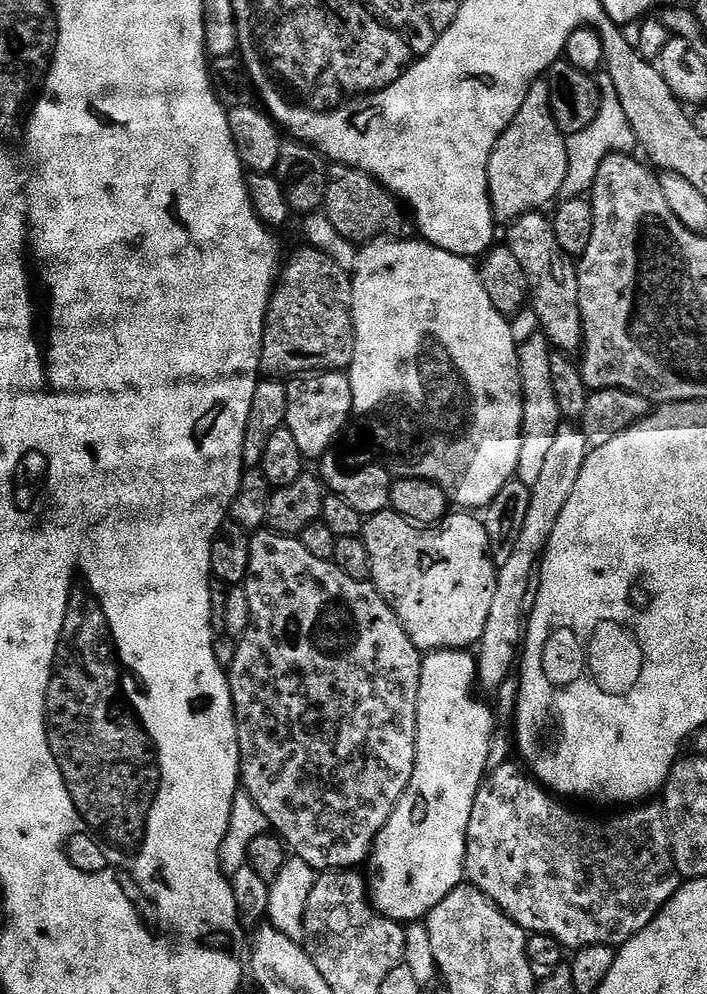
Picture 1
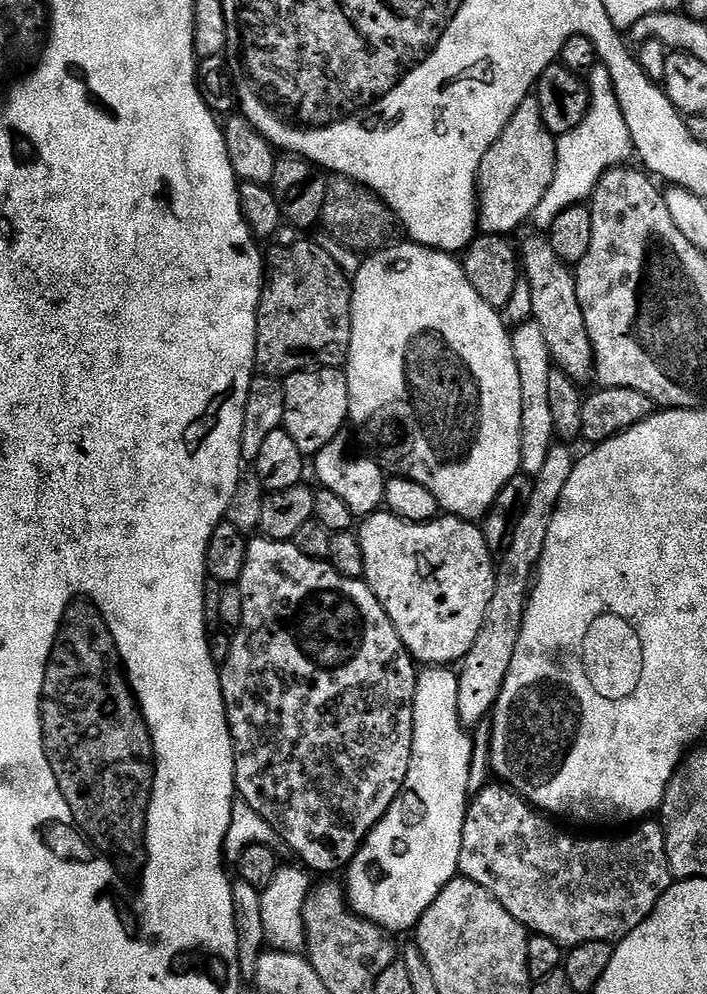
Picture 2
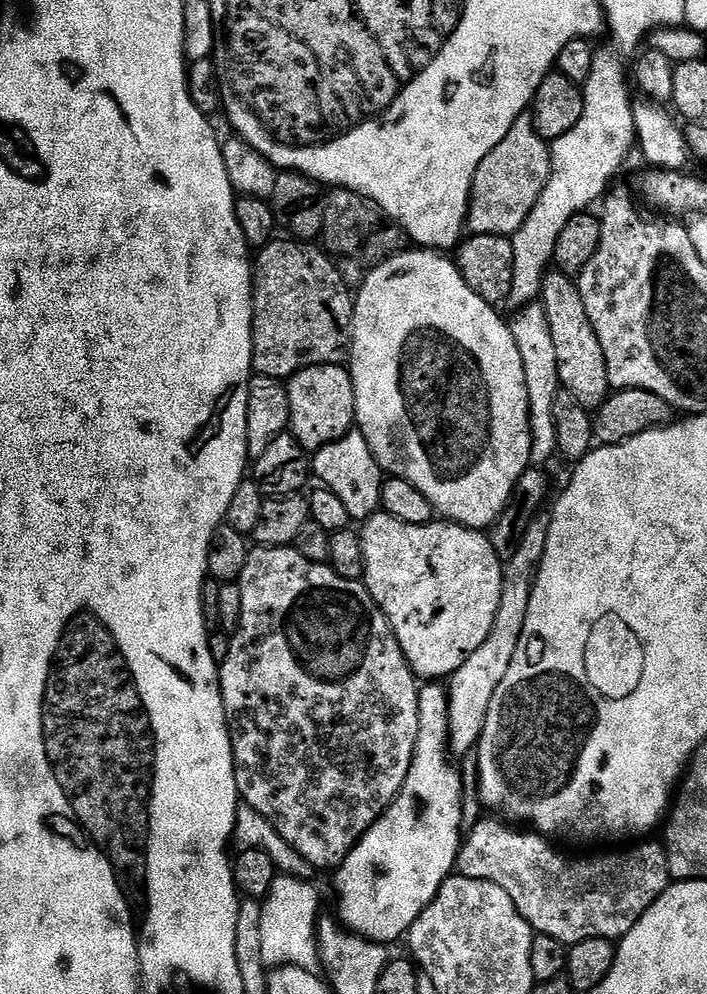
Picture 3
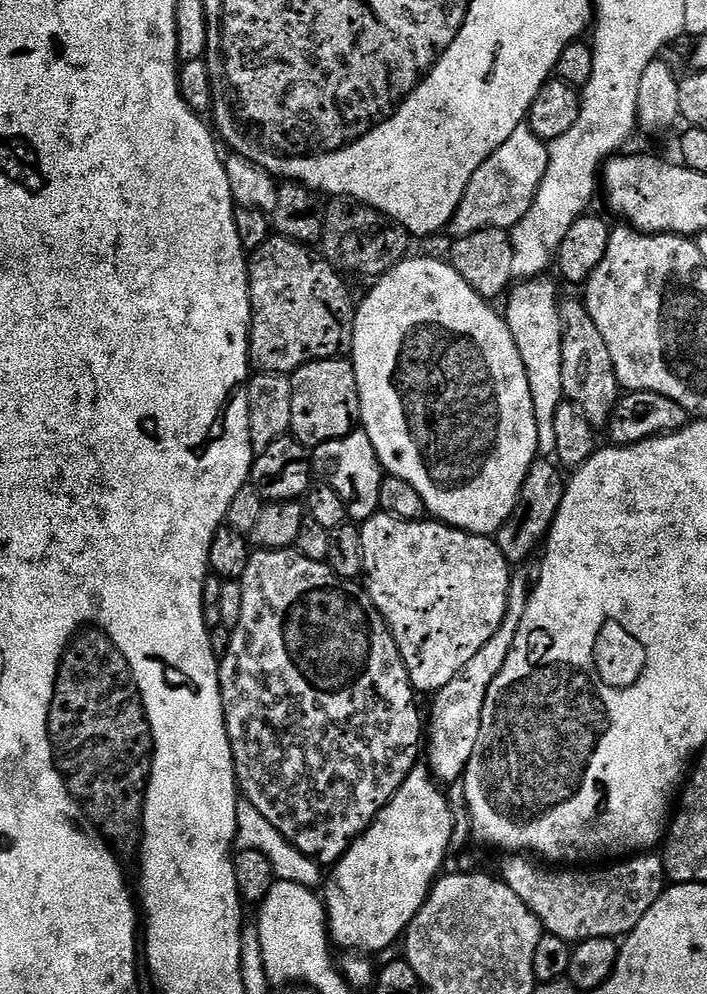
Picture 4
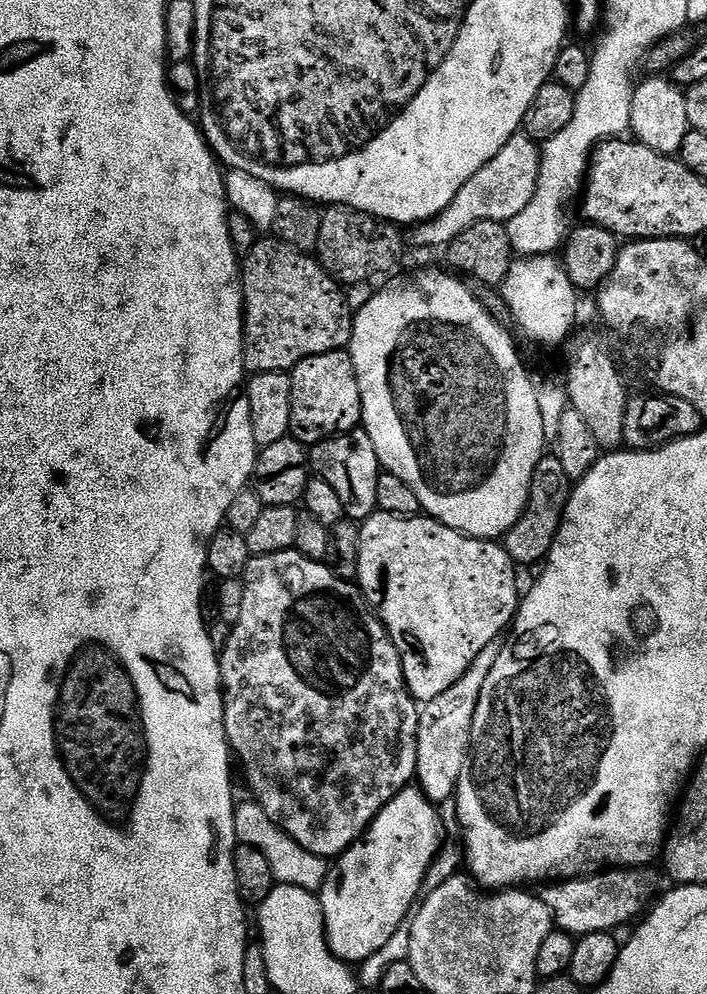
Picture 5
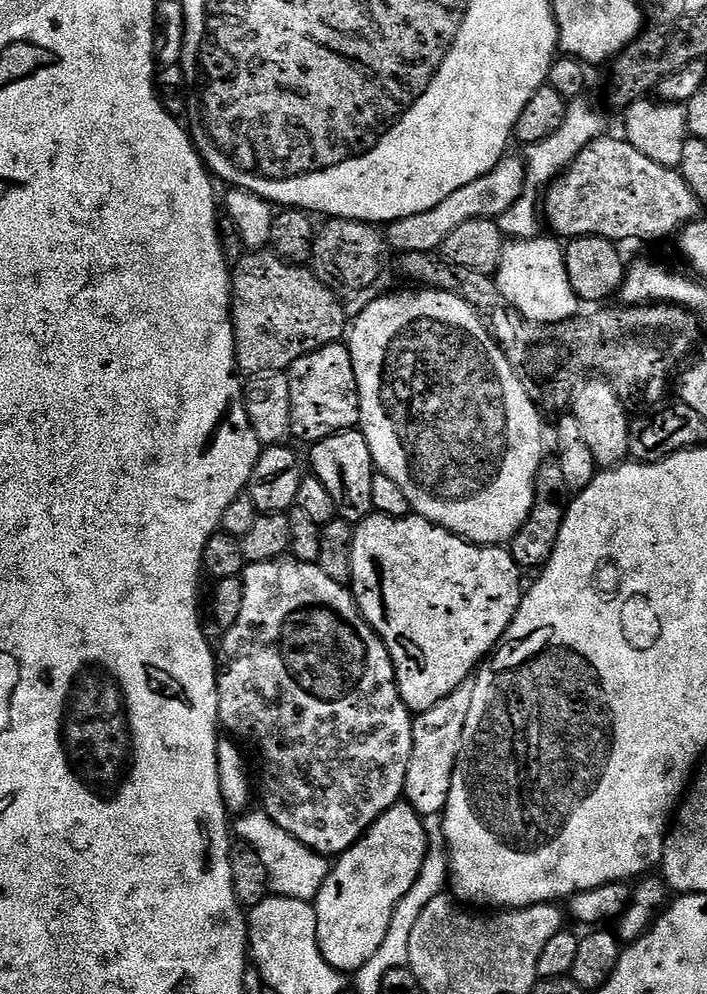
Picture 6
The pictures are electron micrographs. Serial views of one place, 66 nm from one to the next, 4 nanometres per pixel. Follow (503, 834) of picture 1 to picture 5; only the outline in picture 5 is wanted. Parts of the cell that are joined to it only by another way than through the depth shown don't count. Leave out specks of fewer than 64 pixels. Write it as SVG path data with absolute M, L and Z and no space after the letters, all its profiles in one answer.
M644 866L609 868L590 876L577 876L575 880L552 882L542 892L542 899L552 911L555 927L559 931L568 932L577 938L599 932L615 933L616 928L623 924L631 925L637 918L643 917L653 903L657 895L656 884L648 871Z

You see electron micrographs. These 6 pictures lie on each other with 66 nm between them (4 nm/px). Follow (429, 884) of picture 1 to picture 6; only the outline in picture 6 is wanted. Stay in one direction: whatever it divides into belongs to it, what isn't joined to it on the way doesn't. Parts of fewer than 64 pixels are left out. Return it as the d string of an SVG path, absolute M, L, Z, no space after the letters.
M407 802L386 810L386 814L372 823L370 830L355 846L339 853L337 860L340 861L331 865L326 882L320 887L320 893L314 901L319 914L320 949L330 966L345 974L355 974L362 966L366 966L366 962L370 962L370 958L374 958L374 954L378 954L382 942L386 942L386 934L392 928L396 908L419 878L427 856L428 828L425 817Z

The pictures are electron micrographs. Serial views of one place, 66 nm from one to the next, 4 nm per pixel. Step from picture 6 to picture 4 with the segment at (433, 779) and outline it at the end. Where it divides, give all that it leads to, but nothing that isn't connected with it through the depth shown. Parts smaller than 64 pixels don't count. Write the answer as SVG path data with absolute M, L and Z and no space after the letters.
M520 566L513 571L512 585L508 595L506 618L502 618L502 626L494 633L494 638L454 674L446 686L435 693L432 704L432 725L426 728L426 764L431 768L433 776L441 785L449 786L461 779L470 762L470 754L474 754L474 746L478 746L478 733L482 730L482 710L486 706L486 694L494 682L494 678L506 666L506 658L510 658L510 650L514 650L514 638L518 638L518 626L522 622L522 614L526 614L530 595L527 567Z

